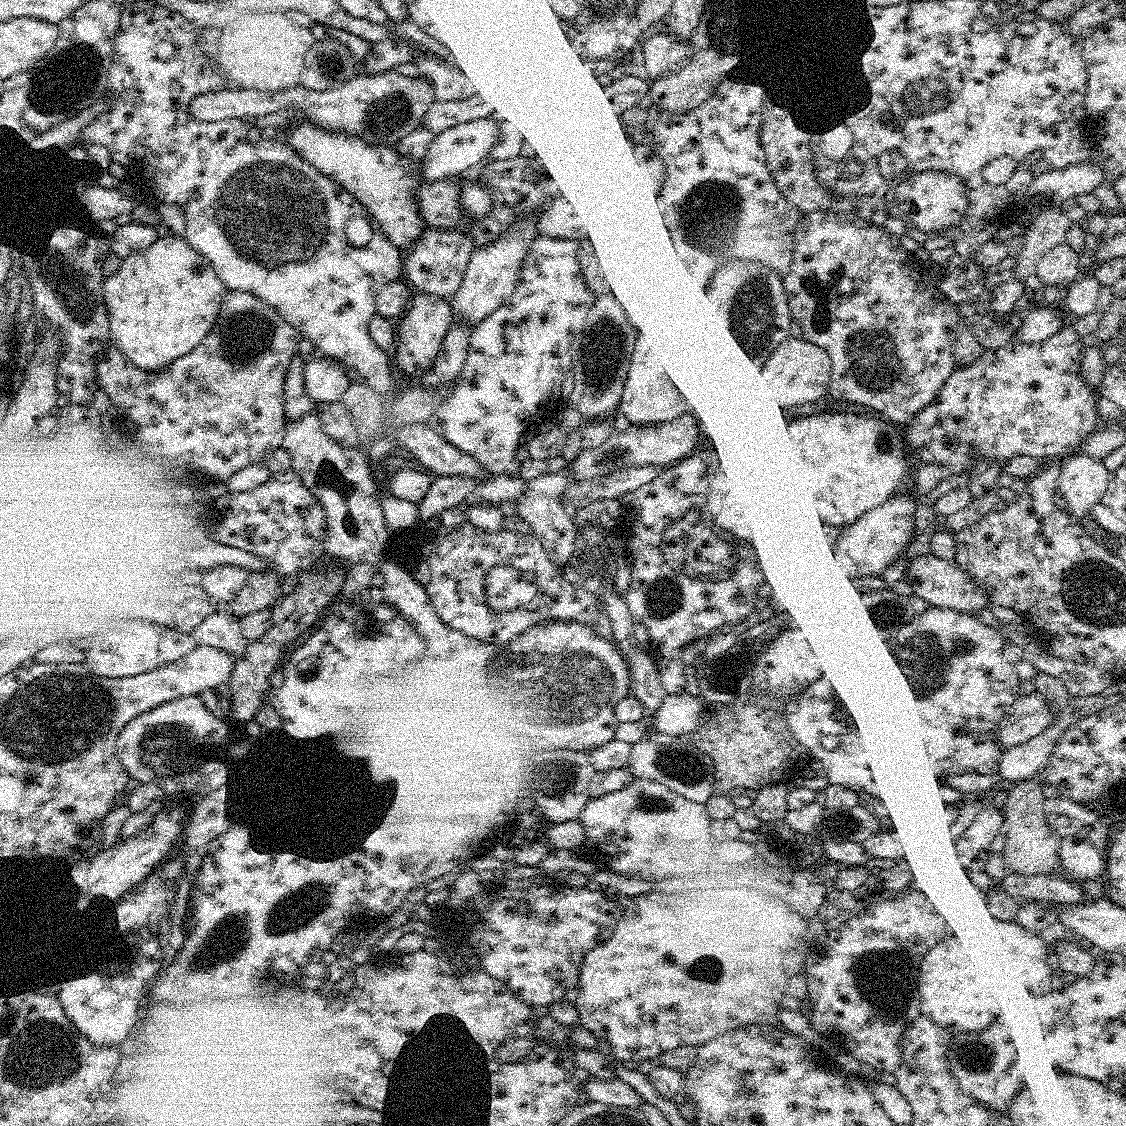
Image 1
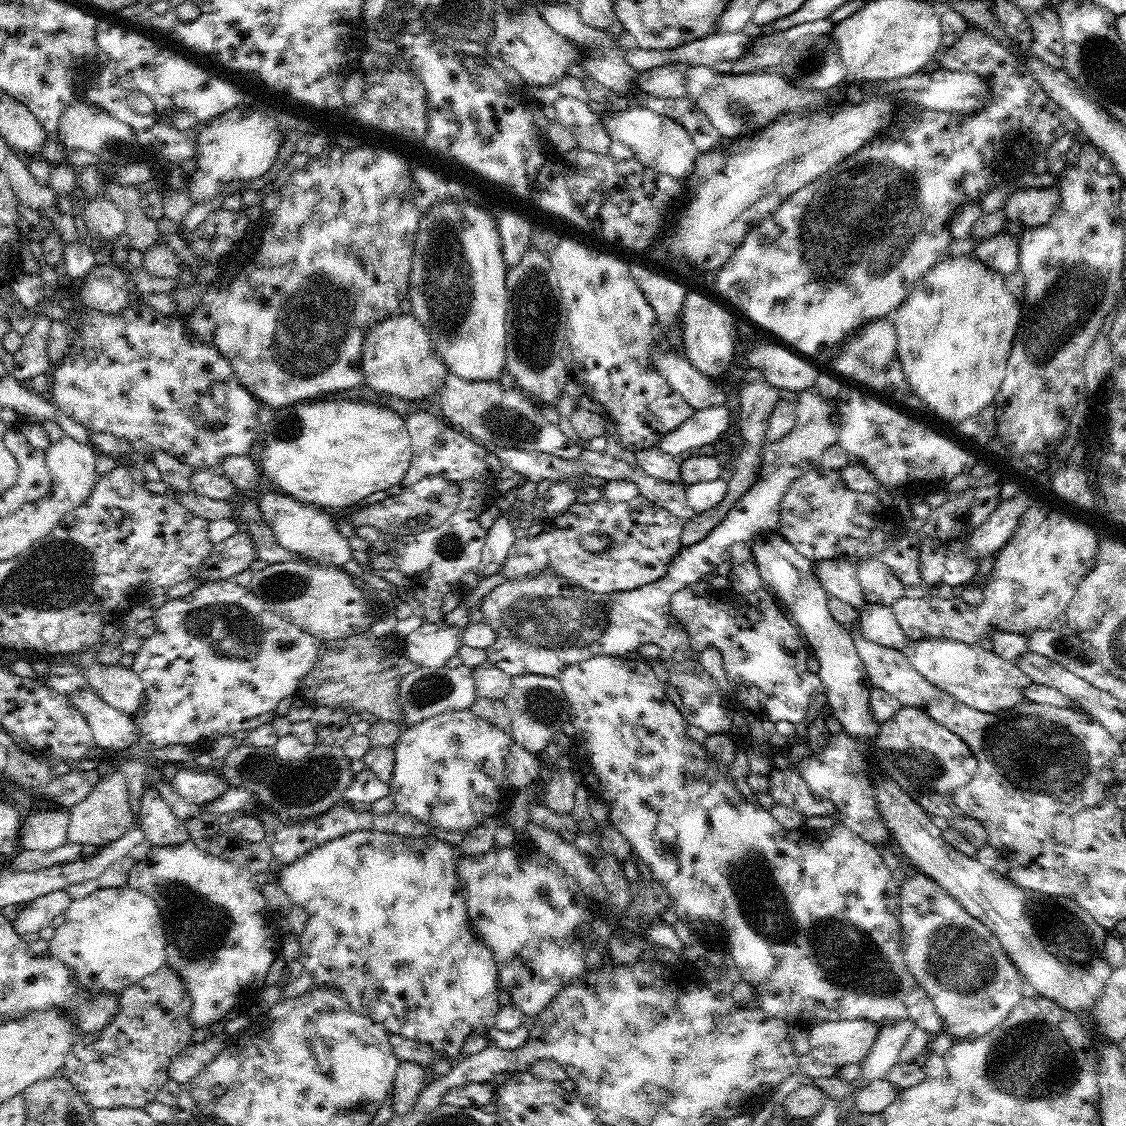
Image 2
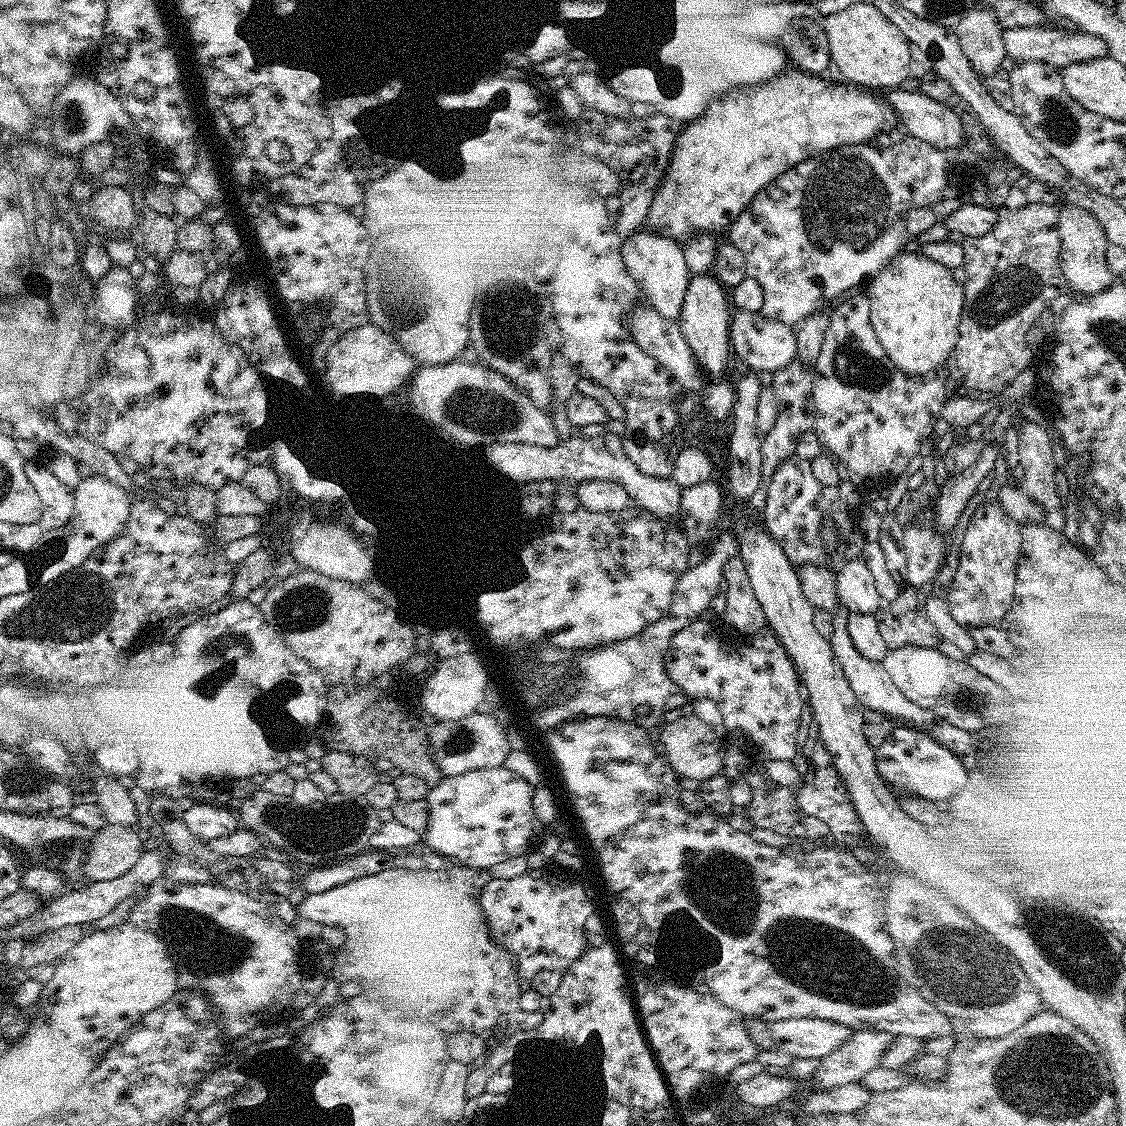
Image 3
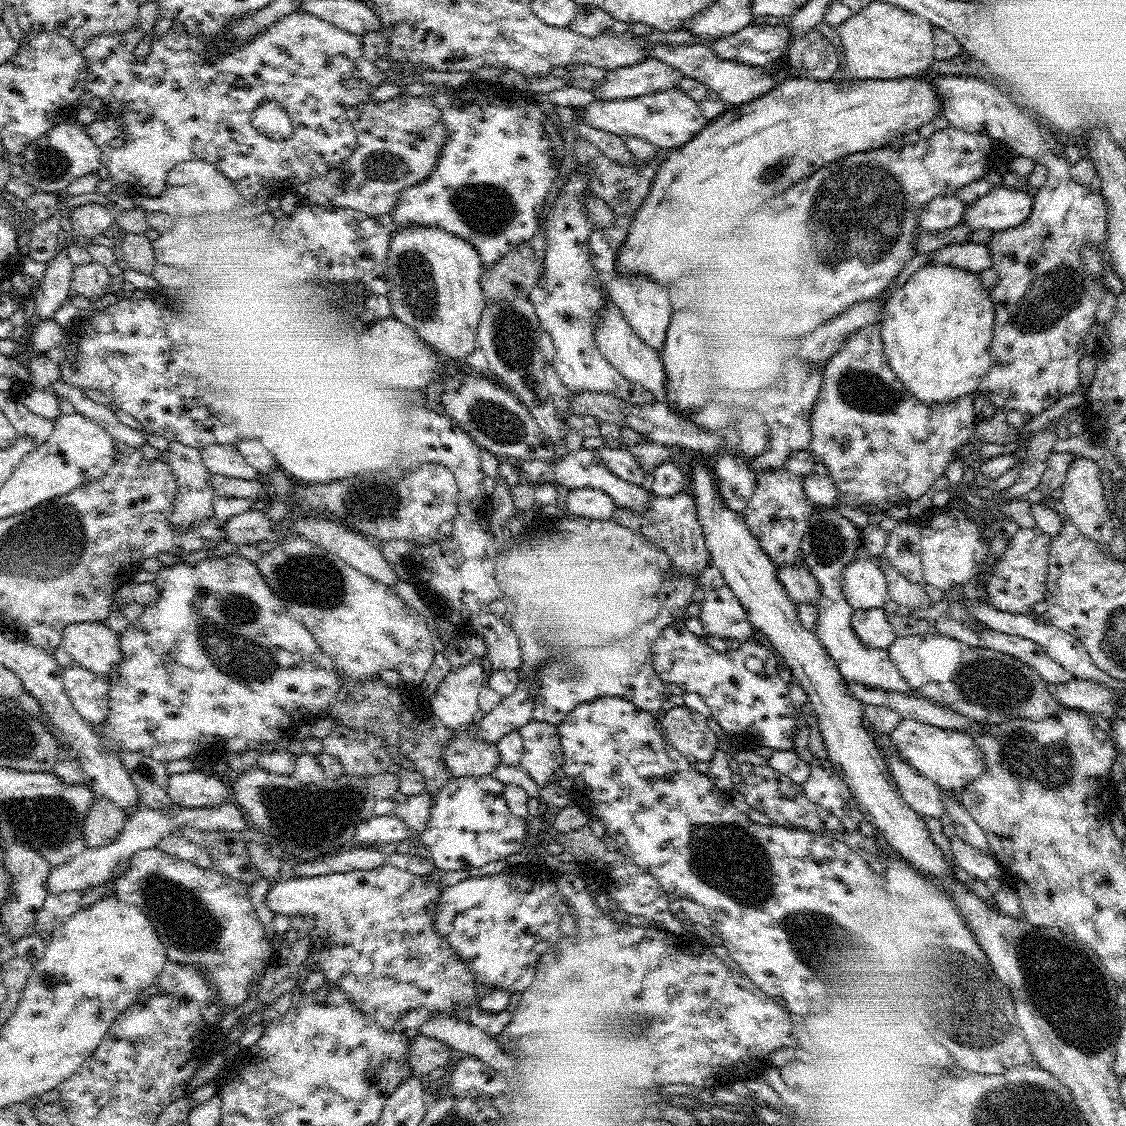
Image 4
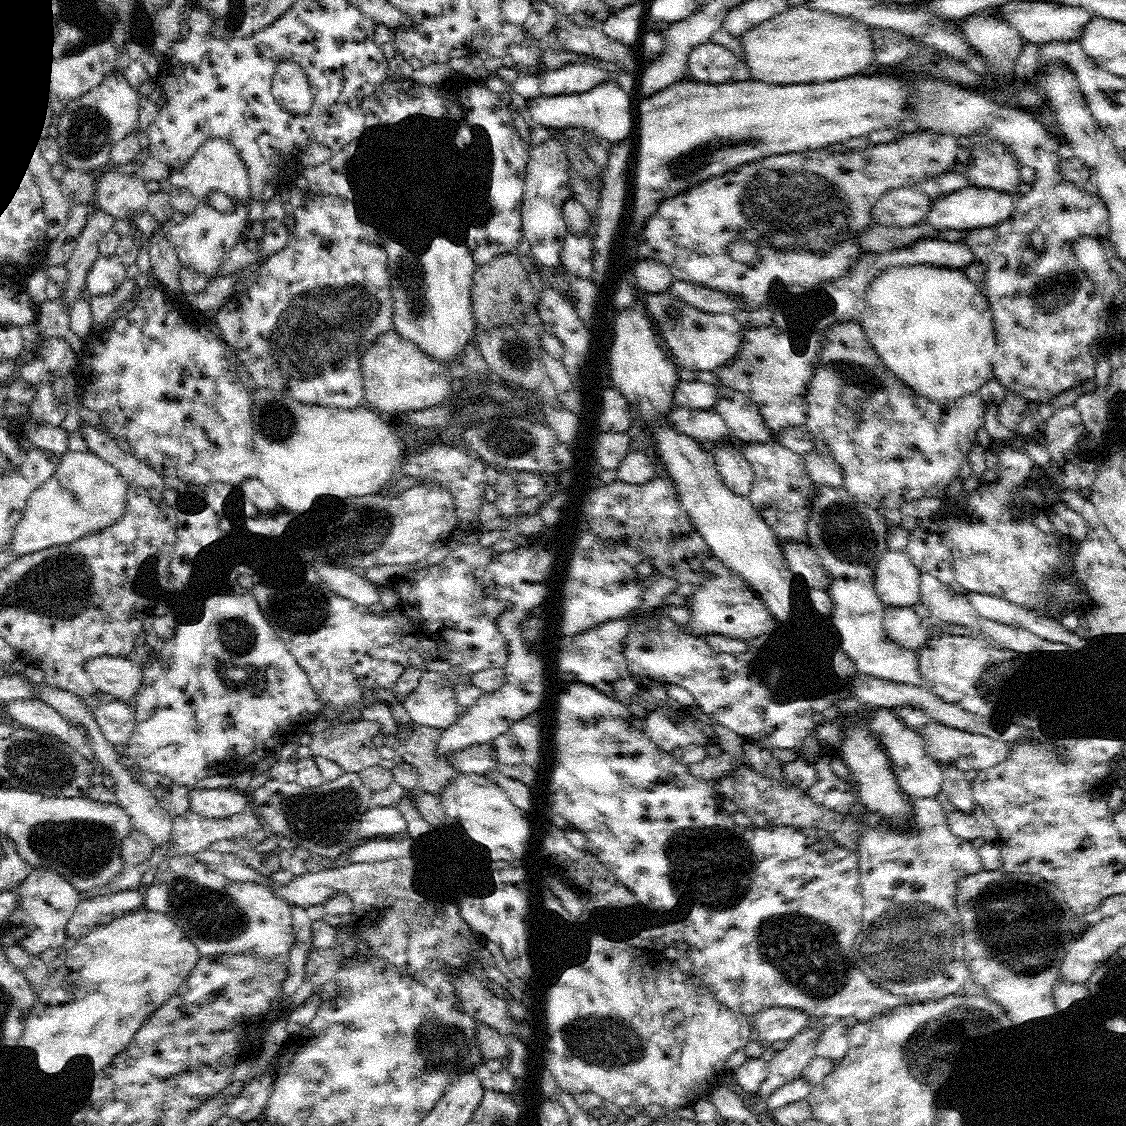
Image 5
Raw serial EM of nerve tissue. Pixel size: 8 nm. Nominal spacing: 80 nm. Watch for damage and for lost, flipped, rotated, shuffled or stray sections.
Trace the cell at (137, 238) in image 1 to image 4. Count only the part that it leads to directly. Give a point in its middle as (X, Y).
(972, 258)

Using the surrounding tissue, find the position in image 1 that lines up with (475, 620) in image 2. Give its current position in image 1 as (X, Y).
(631, 690)

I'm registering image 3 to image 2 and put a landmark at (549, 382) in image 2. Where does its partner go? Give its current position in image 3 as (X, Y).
(529, 363)

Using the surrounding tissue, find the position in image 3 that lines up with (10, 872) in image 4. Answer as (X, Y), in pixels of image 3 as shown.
(21, 903)

